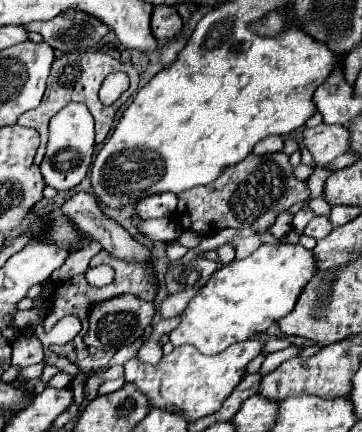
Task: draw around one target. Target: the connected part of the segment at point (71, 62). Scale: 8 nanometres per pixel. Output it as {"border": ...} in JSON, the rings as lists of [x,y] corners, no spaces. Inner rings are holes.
{"border":[[[68,52],[68,54],[58,56],[58,58],[54,60],[54,64],[52,64],[52,72],[50,72],[50,76],[48,76],[48,88],[46,88],[46,96],[44,96],[42,104],[40,104],[38,108],[28,110],[26,114],[22,114],[22,116],[18,118],[18,122],[16,122],[16,124],[20,124],[20,126],[34,128],[34,130],[38,130],[38,134],[40,134],[40,140],[42,140],[42,142],[40,142],[37,149],[34,164],[40,166],[44,158],[48,141],[50,118],[52,118],[60,108],[64,108],[68,102],[84,102],[84,104],[88,106],[88,110],[92,112],[92,116],[94,116],[94,120],[96,120],[96,142],[104,142],[106,136],[108,136],[108,132],[110,132],[110,128],[112,128],[114,114],[116,114],[118,108],[132,96],[132,92],[134,92],[136,88],[138,88],[138,72],[136,72],[130,64],[122,64],[122,62],[114,60],[112,56],[106,56],[106,54],[102,54],[102,52]],[[120,70],[130,76],[130,88],[128,88],[114,104],[104,106],[104,104],[100,102],[100,98],[98,98],[100,86],[102,86],[104,78],[106,78],[110,72],[120,72]]]}

